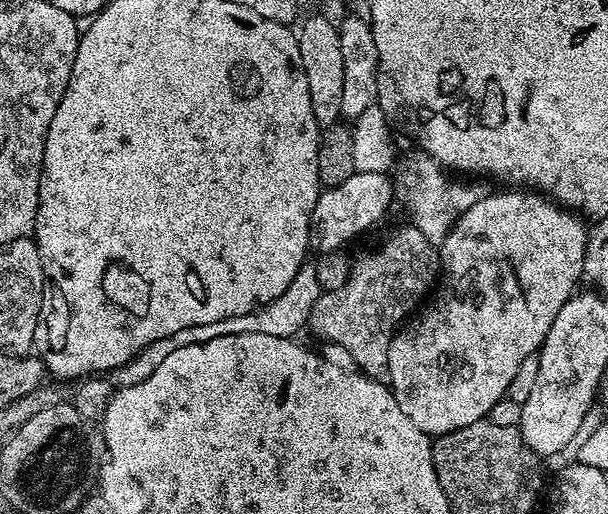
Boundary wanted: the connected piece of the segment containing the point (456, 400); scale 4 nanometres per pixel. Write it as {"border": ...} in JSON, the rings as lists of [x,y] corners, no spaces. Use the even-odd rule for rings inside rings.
{"border":[[[530,190],[502,191],[506,192],[498,192],[495,196],[488,194],[476,202],[476,206],[465,212],[442,239],[442,289],[438,293],[435,291],[421,311],[411,315],[390,339],[388,387],[400,410],[431,438],[489,417],[492,406],[509,393],[512,378],[516,378],[516,370],[520,370],[524,358],[541,349],[552,322],[556,322],[556,314],[560,314],[560,306],[575,295],[578,280],[580,284],[583,279],[587,221],[577,211],[564,208],[545,195]]]}

